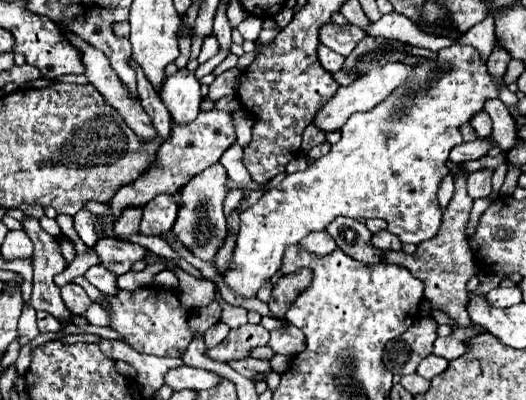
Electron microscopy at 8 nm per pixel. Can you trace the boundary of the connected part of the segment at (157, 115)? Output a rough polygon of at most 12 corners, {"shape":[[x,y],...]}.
{"shape":[[134,60],[138,98],[158,136],[168,138],[172,118]]}

